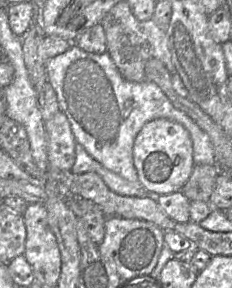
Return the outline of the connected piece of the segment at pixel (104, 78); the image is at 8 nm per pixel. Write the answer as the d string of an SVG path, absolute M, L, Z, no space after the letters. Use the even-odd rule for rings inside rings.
M72 43L67 51L46 62L46 72L76 142L101 163L102 169L96 174L111 191L122 196L153 196L139 181L133 162L133 146L144 124L157 118L178 122L188 130L195 165L215 165L214 149L207 133L185 112L177 109L154 82L124 79L108 52L86 52Z

